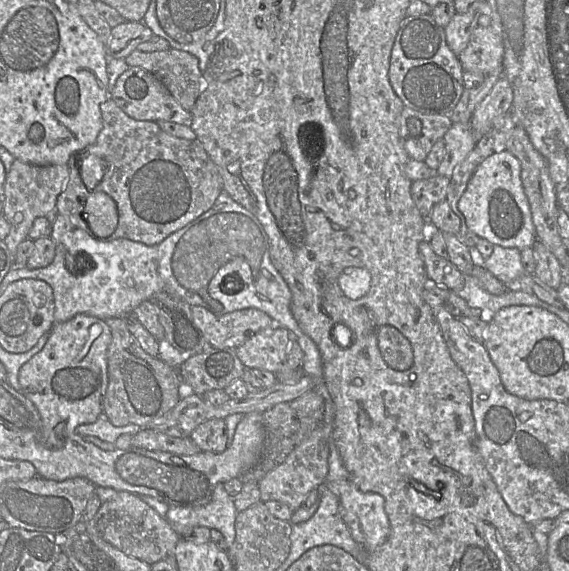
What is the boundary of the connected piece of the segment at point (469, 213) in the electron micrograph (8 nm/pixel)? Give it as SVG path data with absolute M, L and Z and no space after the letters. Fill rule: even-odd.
M508 150L486 158L474 171L458 202L468 228L479 238L505 248L533 248L537 240L528 199L521 181L520 161Z

